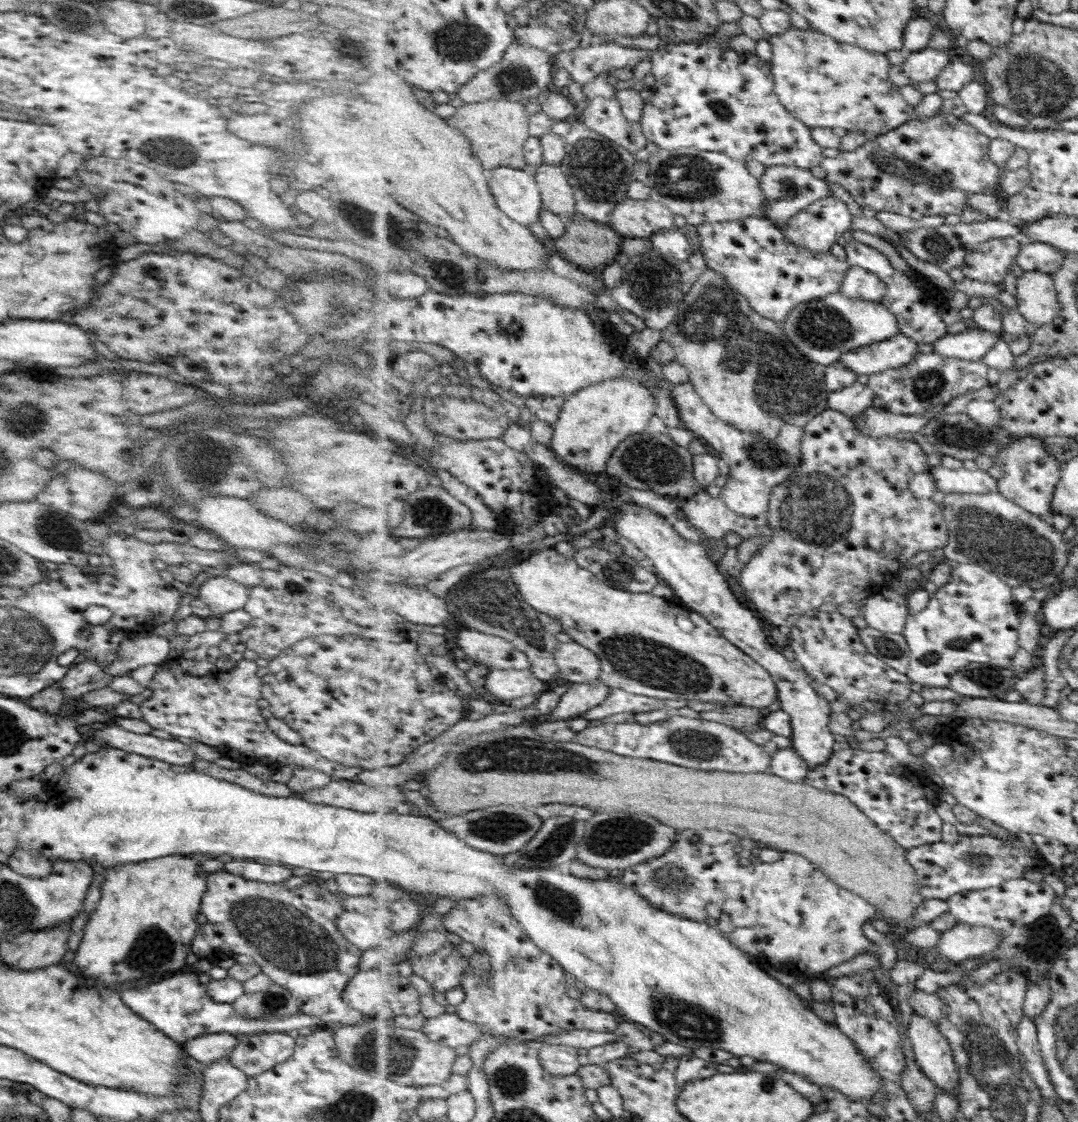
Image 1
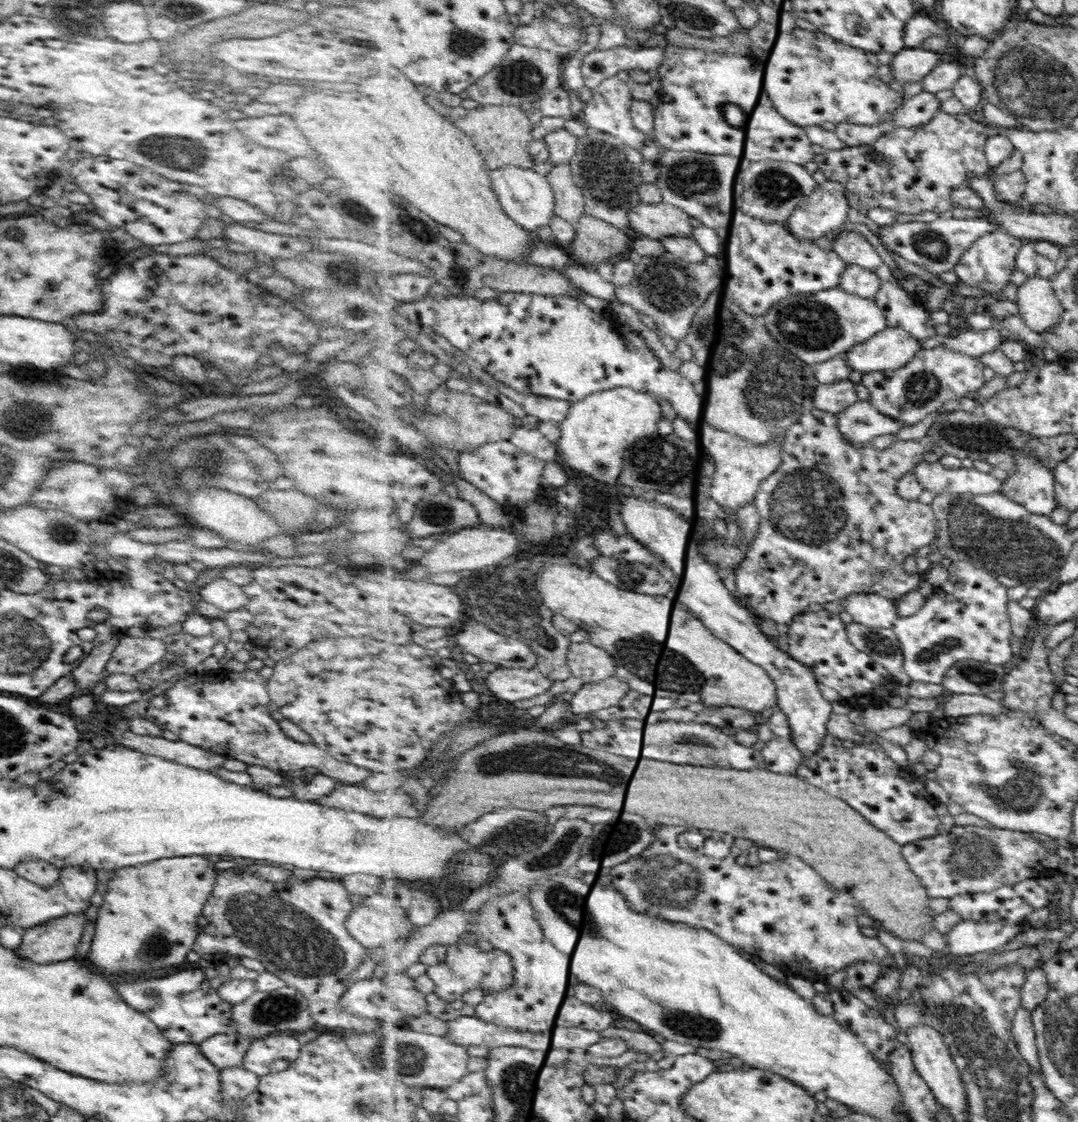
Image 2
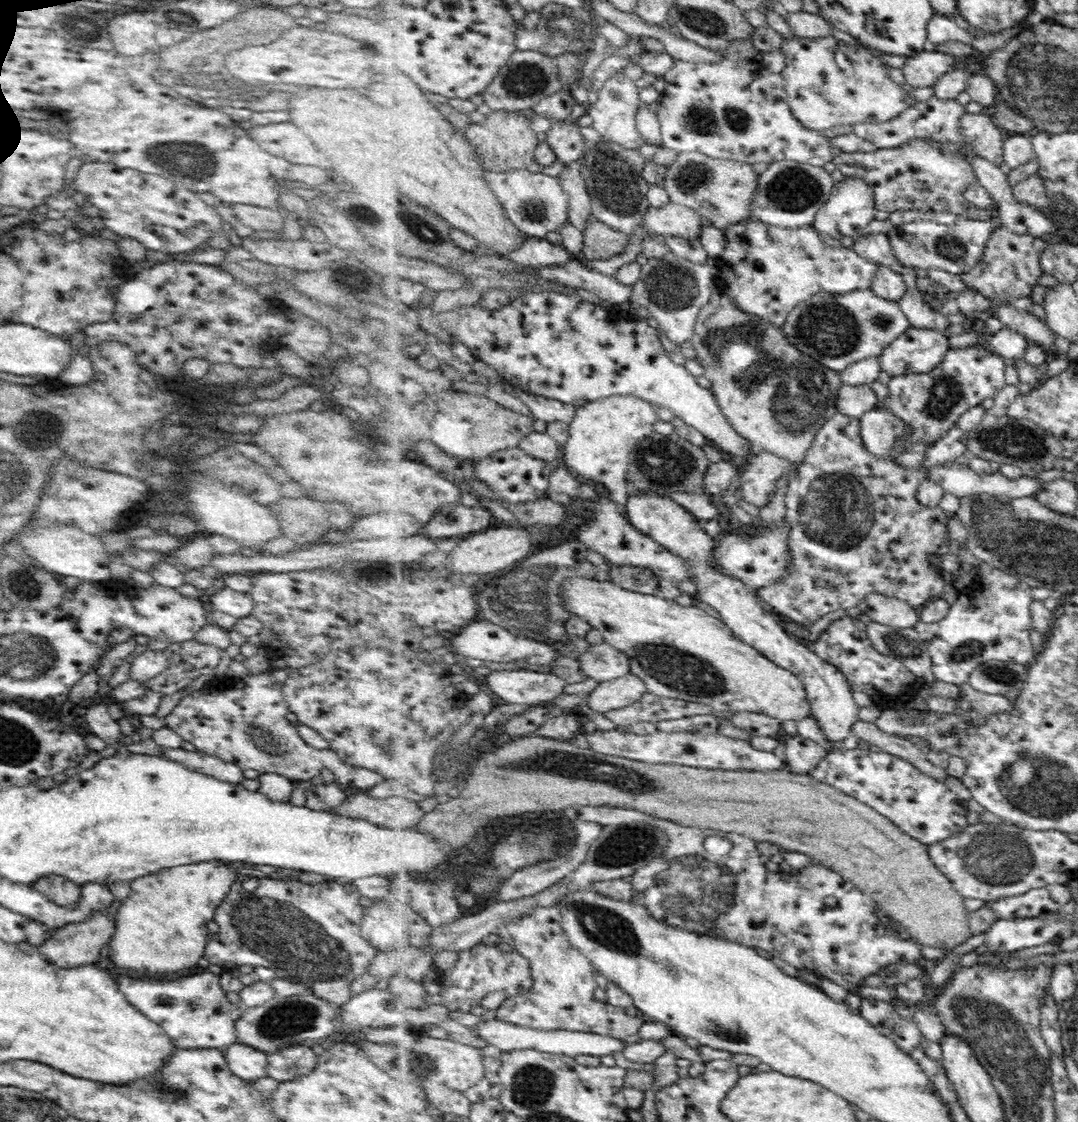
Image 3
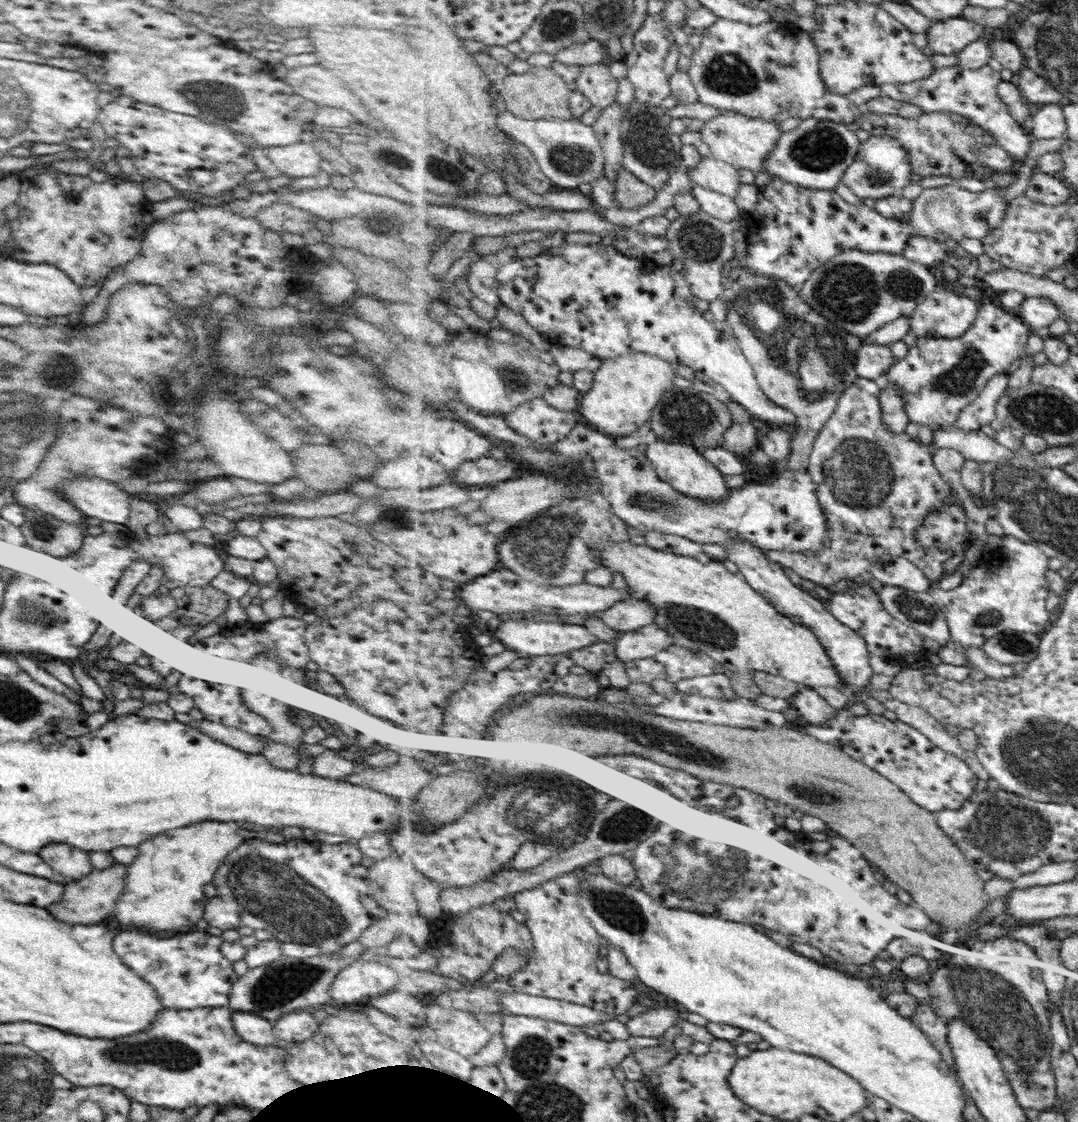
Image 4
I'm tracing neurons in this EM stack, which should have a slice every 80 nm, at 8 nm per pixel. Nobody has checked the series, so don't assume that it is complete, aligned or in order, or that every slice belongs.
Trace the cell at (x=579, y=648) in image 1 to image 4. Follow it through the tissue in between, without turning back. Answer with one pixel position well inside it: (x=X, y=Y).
(x=632, y=613)

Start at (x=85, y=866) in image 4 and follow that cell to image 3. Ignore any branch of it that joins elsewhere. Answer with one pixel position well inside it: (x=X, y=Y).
(x=59, y=892)

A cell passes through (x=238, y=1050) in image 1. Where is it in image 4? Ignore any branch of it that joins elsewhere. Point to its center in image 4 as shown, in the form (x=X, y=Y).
(x=300, y=1026)

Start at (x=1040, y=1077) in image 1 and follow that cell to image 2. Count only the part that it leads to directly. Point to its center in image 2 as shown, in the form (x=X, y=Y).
(x=1024, y=1028)

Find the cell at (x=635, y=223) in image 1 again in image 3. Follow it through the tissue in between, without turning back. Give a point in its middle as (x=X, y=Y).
(x=674, y=221)

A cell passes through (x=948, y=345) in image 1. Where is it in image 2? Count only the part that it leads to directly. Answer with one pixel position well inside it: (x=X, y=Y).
(x=977, y=344)

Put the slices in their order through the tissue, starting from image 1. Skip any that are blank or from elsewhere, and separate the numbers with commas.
1, 2, 3, 4

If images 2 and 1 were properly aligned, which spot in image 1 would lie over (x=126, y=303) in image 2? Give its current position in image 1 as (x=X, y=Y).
(x=124, y=302)

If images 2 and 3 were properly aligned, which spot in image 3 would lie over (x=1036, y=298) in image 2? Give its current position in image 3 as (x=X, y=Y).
(x=1053, y=298)

